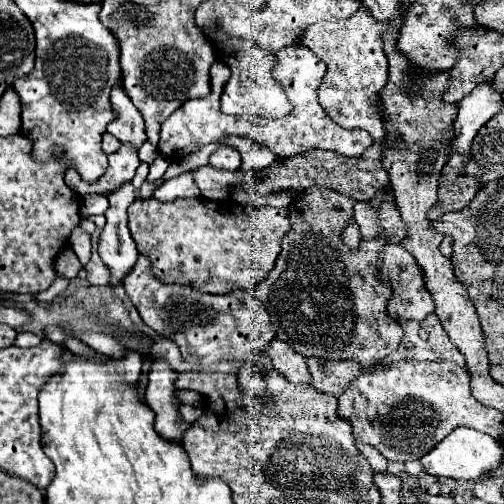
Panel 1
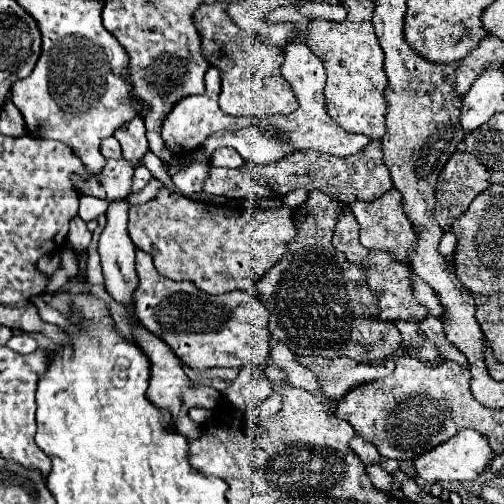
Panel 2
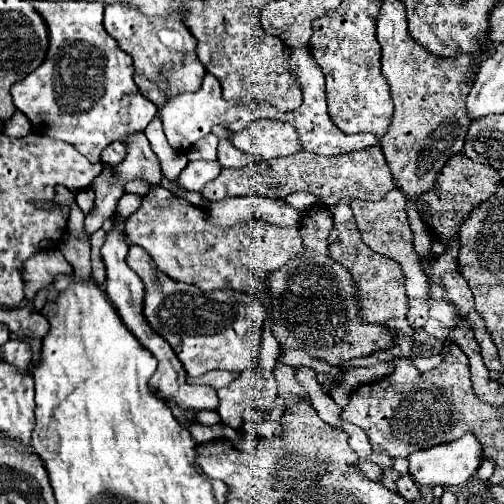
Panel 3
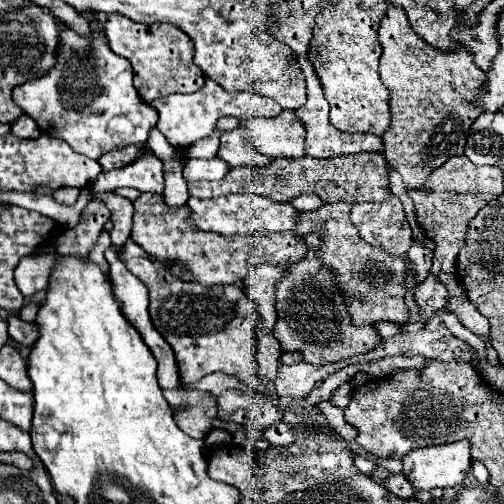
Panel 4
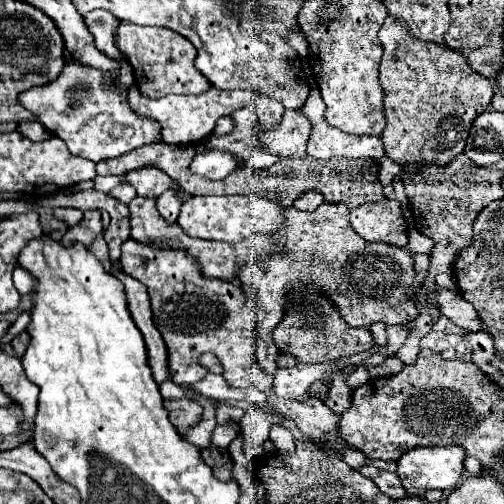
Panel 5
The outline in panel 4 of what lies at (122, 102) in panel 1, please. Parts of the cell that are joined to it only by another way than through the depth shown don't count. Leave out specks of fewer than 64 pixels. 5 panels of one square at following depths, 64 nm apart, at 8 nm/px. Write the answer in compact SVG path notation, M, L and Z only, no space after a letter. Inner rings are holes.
M144 152L134 164L122 168L122 170L112 170L112 172L102 172L94 184L94 192L112 192L120 186L130 186L140 192L156 192L162 194L164 190L164 176L162 176L162 162L152 154Z

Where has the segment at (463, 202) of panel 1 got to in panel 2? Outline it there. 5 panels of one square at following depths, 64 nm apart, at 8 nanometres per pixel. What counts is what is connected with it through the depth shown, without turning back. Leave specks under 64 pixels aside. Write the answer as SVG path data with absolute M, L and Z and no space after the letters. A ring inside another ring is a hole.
M456 150L450 160L446 162L446 166L442 168L440 172L440 178L438 178L438 184L436 184L436 206L434 206L434 218L436 222L442 226L444 232L452 230L452 220L462 216L470 202L484 190L488 190L492 186L490 182L490 174L488 174L488 168L484 168L480 162L476 162L474 156L470 156L468 152L464 150Z

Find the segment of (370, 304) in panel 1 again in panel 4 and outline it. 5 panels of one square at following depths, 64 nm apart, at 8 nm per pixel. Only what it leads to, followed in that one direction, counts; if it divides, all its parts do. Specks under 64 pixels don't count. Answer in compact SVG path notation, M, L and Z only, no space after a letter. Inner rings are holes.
M308 236L306 244L310 248L306 258L288 268L288 274L278 282L276 290L278 322L274 326L274 336L282 352L300 352L304 362L324 366L376 348L376 344L382 342L376 328L356 328L350 322L344 298L334 284L336 276L320 264L316 256L320 236Z

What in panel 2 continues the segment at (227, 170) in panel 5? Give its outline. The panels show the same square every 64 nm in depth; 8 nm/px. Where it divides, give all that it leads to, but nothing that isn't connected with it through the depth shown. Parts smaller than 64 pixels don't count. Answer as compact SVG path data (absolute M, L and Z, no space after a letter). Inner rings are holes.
M192 162L190 166L186 166L174 174L174 184L184 194L200 192L204 180L208 178L208 168L210 168L208 162Z

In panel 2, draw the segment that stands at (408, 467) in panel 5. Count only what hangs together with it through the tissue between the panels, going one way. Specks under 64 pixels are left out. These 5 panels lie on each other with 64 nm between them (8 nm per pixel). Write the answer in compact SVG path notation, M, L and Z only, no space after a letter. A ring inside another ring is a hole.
M468 428L468 430L460 430L448 442L416 456L412 464L416 476L426 482L464 482L464 480L474 480L480 472L484 472L490 460L492 460L492 450L488 446L488 440L484 440L484 436L478 434L476 430Z

